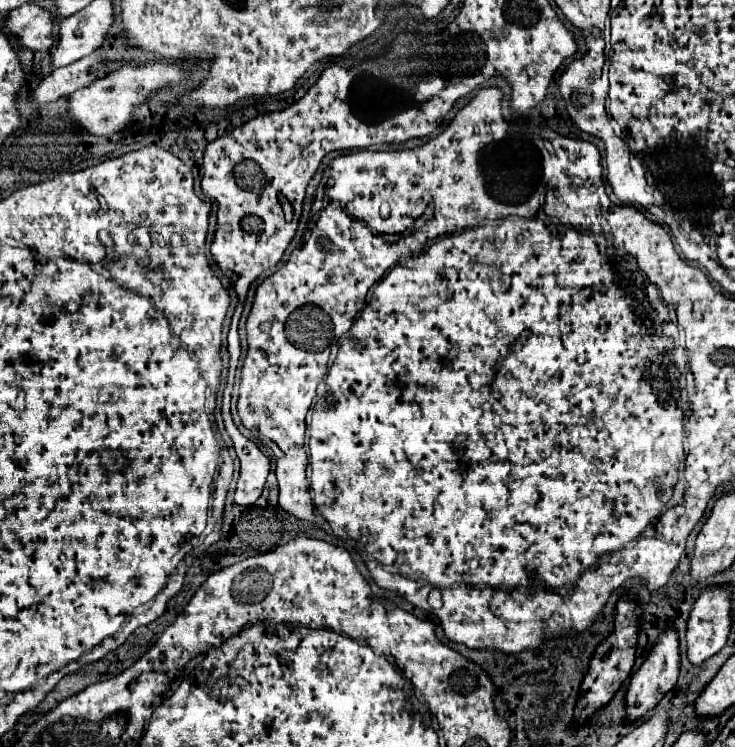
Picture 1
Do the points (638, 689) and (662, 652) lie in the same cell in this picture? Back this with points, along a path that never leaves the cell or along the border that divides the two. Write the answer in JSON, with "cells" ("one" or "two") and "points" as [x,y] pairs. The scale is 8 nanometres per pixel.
{"cells":"one","points":[[636,686]]}

